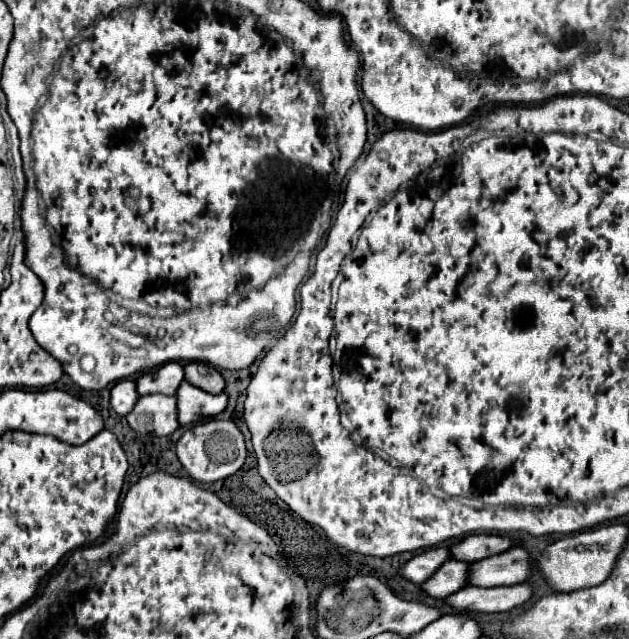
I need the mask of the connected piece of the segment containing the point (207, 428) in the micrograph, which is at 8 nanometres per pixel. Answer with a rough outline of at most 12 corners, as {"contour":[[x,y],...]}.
{"contour":[[235,422],[185,430],[177,458],[195,482],[233,476],[247,458]]}

